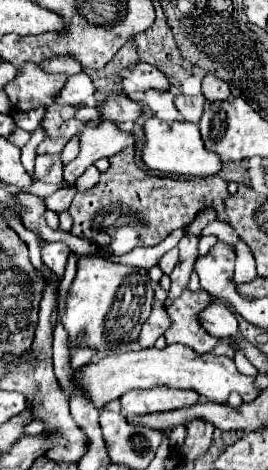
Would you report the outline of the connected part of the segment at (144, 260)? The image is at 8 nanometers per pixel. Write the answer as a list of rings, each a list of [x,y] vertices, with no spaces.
[[[178,229],[178,231],[170,233],[162,243],[158,243],[154,247],[136,247],[130,253],[120,255],[120,257],[112,257],[112,259],[116,259],[118,263],[128,263],[128,265],[138,265],[138,267],[150,269],[150,267],[158,265],[158,261],[162,259],[164,253],[168,253],[172,247],[178,245],[182,235],[184,235],[184,229]]]

